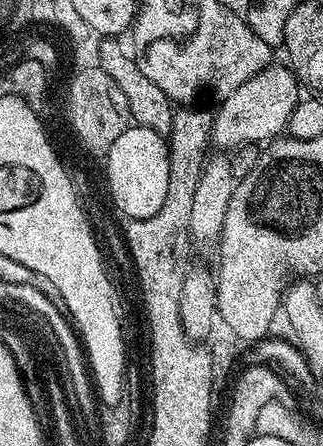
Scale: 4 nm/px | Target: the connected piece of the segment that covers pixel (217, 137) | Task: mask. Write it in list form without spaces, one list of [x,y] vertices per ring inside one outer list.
[[[270,65],[263,68],[251,81],[243,81],[231,97],[220,100],[213,117],[211,143],[217,149],[237,147],[240,143],[272,141],[289,126],[289,118],[299,98],[299,80],[288,66]]]

